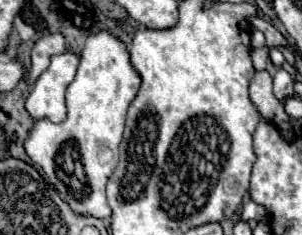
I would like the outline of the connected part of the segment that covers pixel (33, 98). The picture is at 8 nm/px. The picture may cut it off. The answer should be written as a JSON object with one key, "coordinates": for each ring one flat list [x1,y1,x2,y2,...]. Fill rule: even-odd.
{"coordinates":[[71,51,51,57,51,65,47,67,47,71,39,75,25,101,25,109,35,121,37,119,49,119,53,123,65,121,67,115,65,91,73,81,73,75,77,73,77,63,79,59]]}

